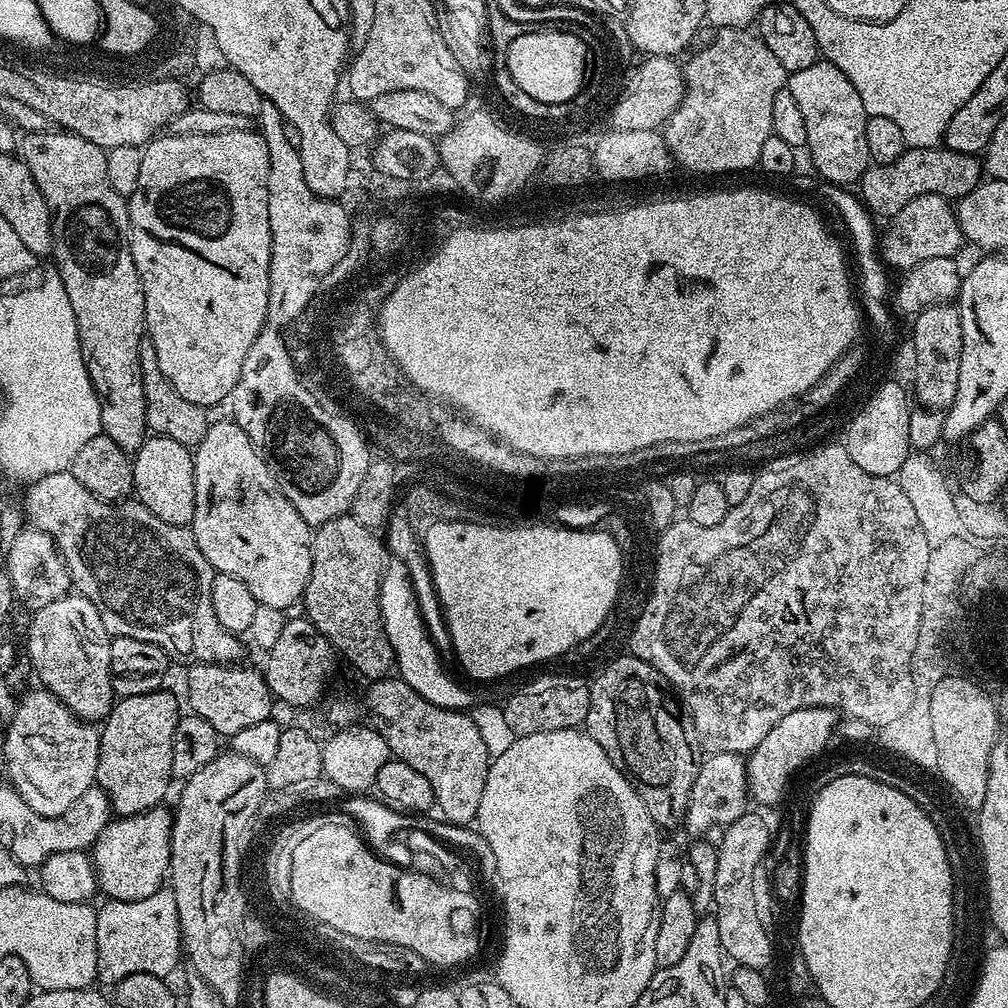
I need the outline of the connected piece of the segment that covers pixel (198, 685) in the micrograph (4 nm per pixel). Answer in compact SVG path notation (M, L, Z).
M194 664L188 672L188 700L192 703L191 711L195 715L206 718L210 726L219 732L221 737L230 738L238 734L238 730L246 730L246 726L254 726L257 722L269 719L273 715L272 704L274 697L268 684L264 680L264 672L255 672L252 668L240 668L244 666L233 666L231 664Z

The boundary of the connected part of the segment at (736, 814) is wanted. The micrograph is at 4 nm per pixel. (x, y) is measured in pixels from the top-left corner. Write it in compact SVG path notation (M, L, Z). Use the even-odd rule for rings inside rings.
M738 752L708 754L700 761L698 778L690 790L690 802L684 815L683 827L688 828L689 837L700 838L715 824L726 826L737 820L749 807L748 766L745 757Z

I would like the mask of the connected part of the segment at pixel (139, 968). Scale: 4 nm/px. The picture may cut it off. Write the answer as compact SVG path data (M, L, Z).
M170 886L159 888L149 898L140 899L138 902L122 902L121 900L109 900L104 902L104 906L100 906L96 913L95 933L98 941L98 966L97 977L103 982L115 984L124 977L129 977L134 973L152 973L155 976L162 976L165 978L171 977L171 973L175 970L179 960L182 960L183 940L181 938L180 919L178 918L177 898L174 897L174 892Z

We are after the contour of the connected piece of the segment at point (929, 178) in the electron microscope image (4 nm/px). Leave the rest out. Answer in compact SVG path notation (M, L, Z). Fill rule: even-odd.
M943 146L935 148L909 147L889 164L872 164L858 181L858 195L864 202L873 217L897 216L914 198L922 194L938 194L950 202L955 202L960 197L970 194L982 183L982 164L973 153L955 152Z

